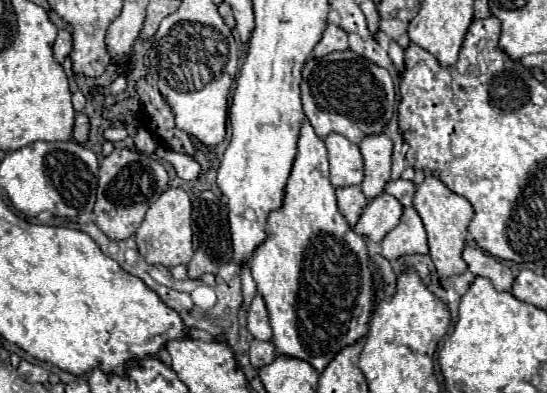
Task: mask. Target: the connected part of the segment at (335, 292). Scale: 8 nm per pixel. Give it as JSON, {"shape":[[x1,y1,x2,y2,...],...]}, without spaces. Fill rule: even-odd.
{"shape":[[304,122,300,132,298,154,286,184,284,204,278,212,272,212,268,216,266,232,268,240,260,248,256,248,250,260,250,268,254,282,258,284,258,292,264,296,270,314,270,326,274,332,272,342,276,346,276,354,306,360,312,368,324,372,324,368,342,348,356,344,368,334,370,318,376,304,376,292,366,242,350,228,350,224,344,220,336,206,334,186,328,178,326,146,324,140,314,134,308,122]]}

